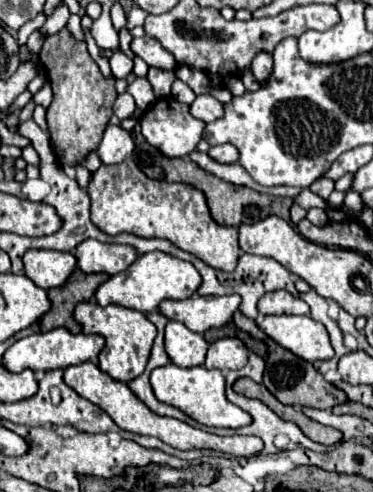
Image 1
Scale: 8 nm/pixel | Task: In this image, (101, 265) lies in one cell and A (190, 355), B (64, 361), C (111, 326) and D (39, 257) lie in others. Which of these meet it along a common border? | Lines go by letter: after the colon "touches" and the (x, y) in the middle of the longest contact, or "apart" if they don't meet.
A: apart
B: apart
C: apart
D: touches (75, 259)

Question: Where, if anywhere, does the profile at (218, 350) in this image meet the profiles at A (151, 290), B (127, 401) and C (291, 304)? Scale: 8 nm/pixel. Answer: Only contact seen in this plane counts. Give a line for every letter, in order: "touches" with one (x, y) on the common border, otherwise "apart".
A: apart
B: apart
C: apart

